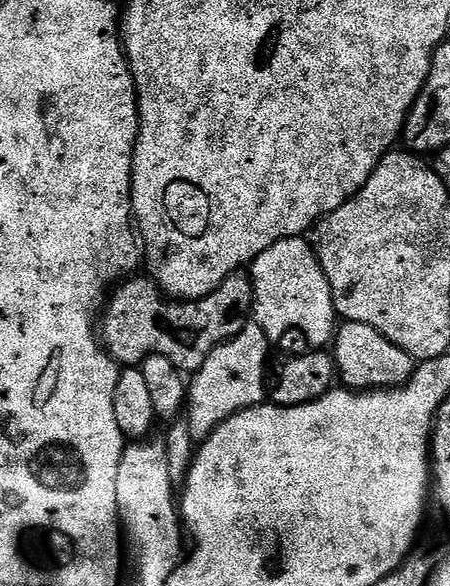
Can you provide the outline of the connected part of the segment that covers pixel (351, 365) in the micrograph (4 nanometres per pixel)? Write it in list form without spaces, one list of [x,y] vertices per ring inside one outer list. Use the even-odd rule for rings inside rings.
[[[345,322],[336,329],[333,336],[332,360],[338,370],[338,379],[344,387],[354,387],[359,390],[376,388],[397,388],[399,384],[406,385],[410,381],[410,373],[415,366],[414,359],[388,342],[383,335],[371,330],[367,324]],[[356,380],[355,384],[352,384]]]

